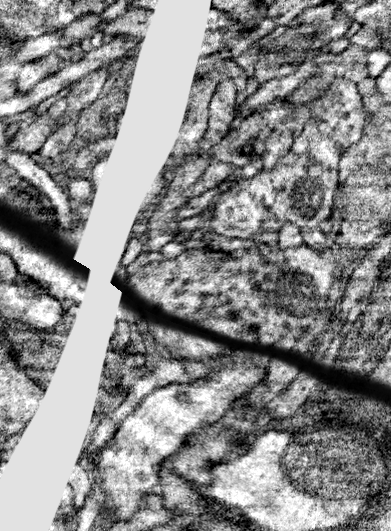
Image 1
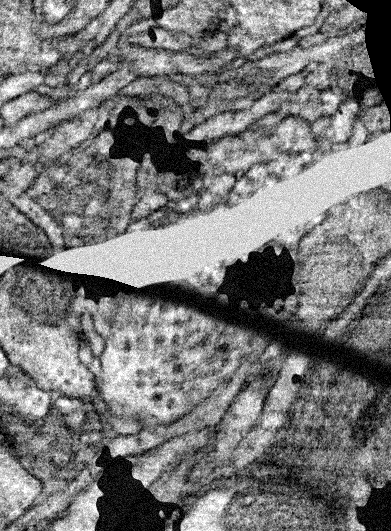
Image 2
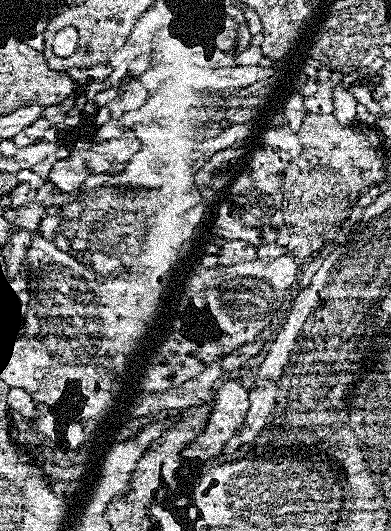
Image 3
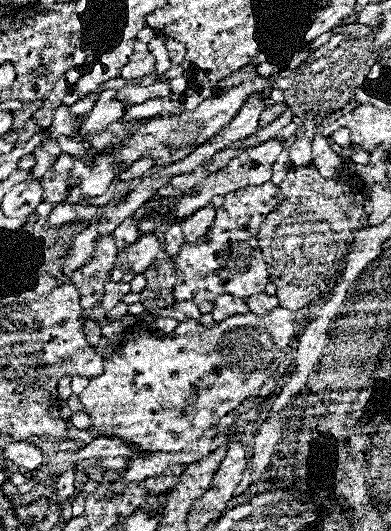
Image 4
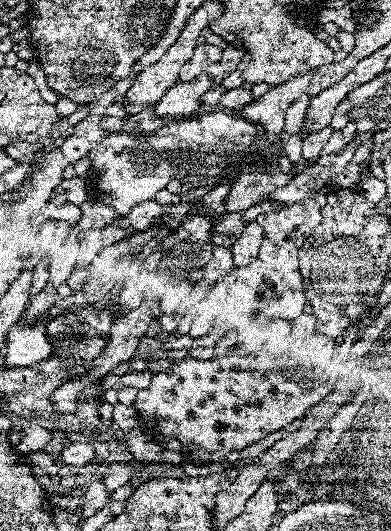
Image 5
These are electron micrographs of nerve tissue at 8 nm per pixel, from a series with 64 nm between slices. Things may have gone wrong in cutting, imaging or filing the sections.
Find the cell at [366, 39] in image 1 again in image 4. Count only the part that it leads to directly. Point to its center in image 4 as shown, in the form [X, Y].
[275, 110]

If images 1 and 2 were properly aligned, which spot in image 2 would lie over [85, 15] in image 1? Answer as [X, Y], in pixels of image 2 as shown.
[73, 54]

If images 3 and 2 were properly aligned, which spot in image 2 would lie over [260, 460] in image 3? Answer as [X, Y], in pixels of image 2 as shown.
[266, 479]

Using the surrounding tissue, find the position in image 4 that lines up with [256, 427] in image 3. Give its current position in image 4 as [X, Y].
[255, 476]

